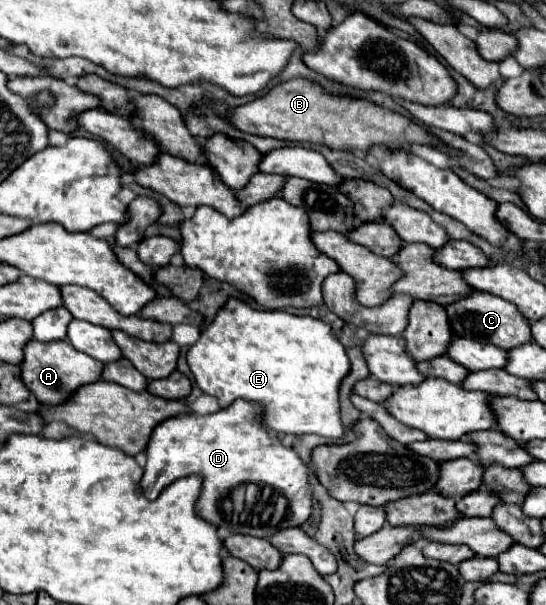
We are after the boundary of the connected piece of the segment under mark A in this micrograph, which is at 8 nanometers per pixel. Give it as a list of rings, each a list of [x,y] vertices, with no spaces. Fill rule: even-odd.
[[[32,339],[24,349],[24,361],[20,369],[22,369],[22,379],[26,387],[36,395],[36,399],[42,405],[56,407],[66,403],[82,385],[102,379],[104,365],[100,361],[94,361],[92,357],[86,357],[86,353],[78,353],[68,341],[40,343]]]

